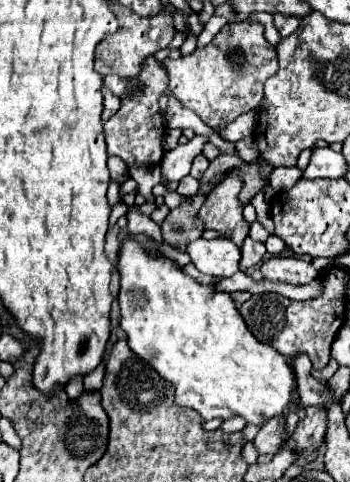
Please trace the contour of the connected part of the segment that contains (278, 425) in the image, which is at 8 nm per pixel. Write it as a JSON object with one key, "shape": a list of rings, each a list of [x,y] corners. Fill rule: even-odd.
{"shape":[[[284,417],[282,419],[270,419],[270,423],[266,423],[260,433],[254,439],[254,445],[258,449],[258,453],[278,453],[278,449],[282,447],[282,443],[286,443],[290,439],[290,435],[286,433],[286,423]]]}

